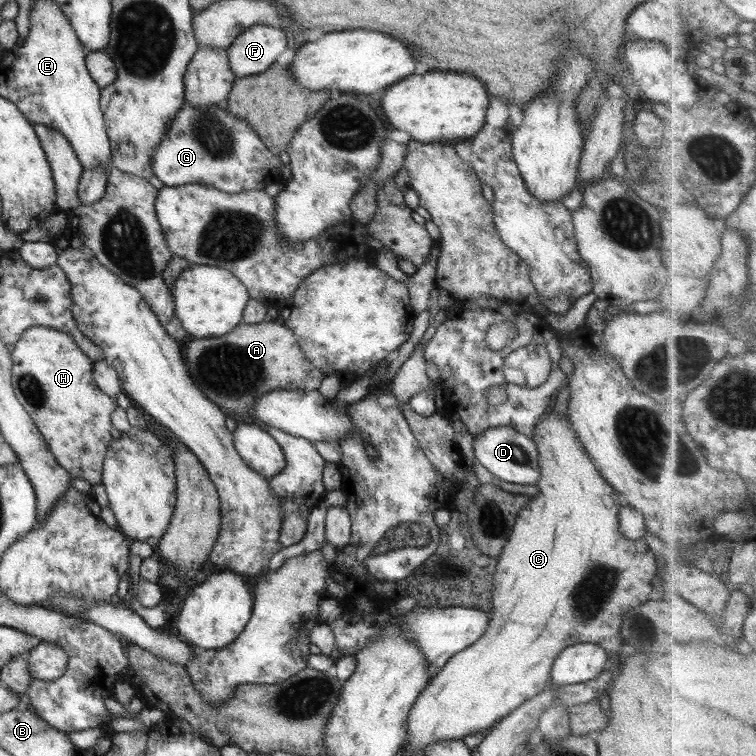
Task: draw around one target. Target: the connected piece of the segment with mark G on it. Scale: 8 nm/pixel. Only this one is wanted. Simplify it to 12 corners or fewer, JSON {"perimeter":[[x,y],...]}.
{"perimeter":[[184,101],[152,149],[172,187],[283,182],[279,155],[225,103]]}

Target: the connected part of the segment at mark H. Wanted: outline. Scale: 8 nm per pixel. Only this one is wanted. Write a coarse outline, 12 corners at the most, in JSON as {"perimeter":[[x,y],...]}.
{"perimeter":[[30,328],[12,386],[60,466],[99,484],[117,399],[67,333]]}

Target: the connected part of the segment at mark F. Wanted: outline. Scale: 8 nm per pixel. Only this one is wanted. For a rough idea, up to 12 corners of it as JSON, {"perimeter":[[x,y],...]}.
{"perimeter":[[251,26],[226,48],[238,77],[266,72],[286,50],[283,29]]}

